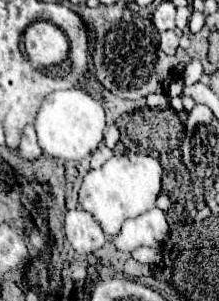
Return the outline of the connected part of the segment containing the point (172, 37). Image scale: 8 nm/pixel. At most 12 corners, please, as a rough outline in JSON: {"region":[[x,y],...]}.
{"region":[[174,31],[160,33],[159,49],[173,55],[179,47]]}

